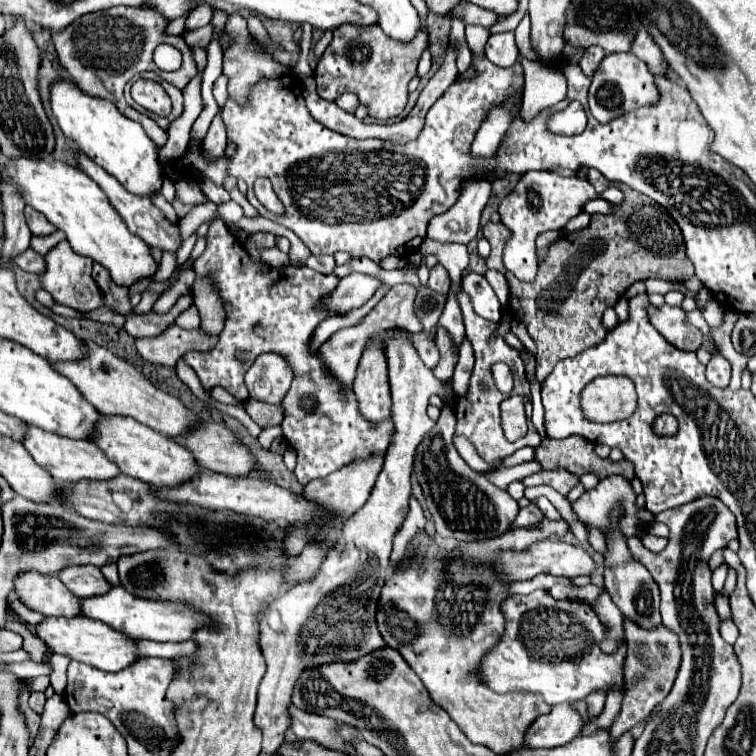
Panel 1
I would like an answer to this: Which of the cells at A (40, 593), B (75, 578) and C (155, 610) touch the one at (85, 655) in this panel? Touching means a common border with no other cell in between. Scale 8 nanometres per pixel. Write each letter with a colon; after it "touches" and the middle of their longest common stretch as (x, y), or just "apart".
A: touches (62, 616)
B: apart
C: touches (108, 625)

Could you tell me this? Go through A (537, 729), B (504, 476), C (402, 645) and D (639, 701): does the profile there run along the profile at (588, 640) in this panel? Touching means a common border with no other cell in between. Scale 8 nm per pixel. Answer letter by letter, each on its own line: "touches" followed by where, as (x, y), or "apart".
A: touches (561, 703)
B: apart
C: touches (490, 650)
D: touches (624, 665)

